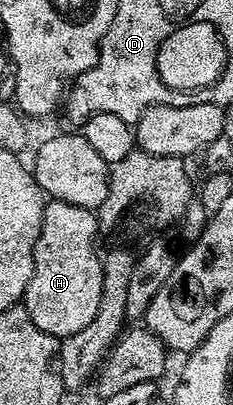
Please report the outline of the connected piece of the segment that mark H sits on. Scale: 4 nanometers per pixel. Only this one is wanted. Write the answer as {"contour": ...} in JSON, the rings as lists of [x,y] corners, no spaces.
{"contour":[[[58,199],[46,202],[41,232],[33,250],[31,281],[23,300],[27,313],[31,313],[31,321],[35,321],[43,333],[51,333],[62,340],[91,325],[103,293],[103,269],[95,242],[97,238],[96,211],[67,205],[67,201]]]}

